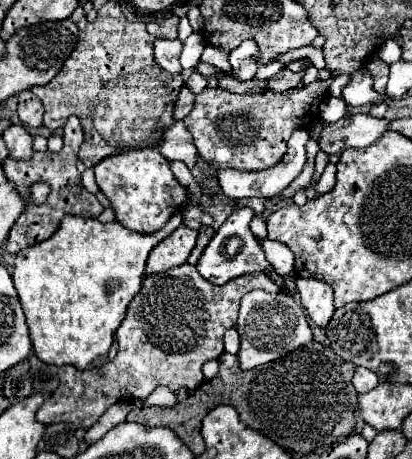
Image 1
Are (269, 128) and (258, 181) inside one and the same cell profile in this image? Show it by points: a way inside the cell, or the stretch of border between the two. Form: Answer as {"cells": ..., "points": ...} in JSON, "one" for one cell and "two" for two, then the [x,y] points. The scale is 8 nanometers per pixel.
{"cells":"two","points":[[218,170],[235,169],[238,171],[254,172],[272,168],[287,153],[287,142],[291,134],[297,128],[309,127]]}

